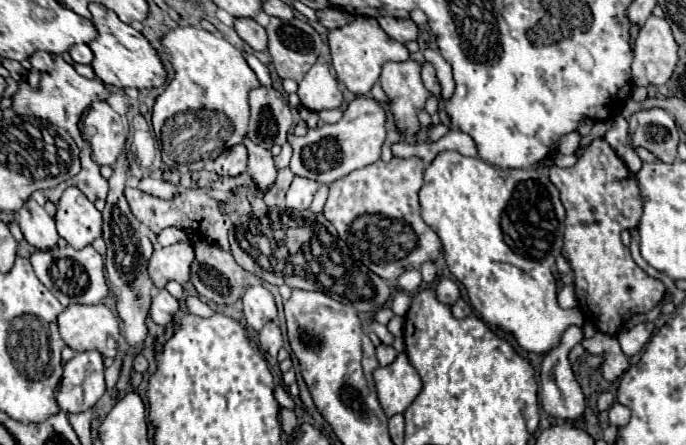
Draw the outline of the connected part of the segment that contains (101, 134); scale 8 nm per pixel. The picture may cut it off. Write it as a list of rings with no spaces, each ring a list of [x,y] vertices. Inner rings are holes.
[[[95,102],[85,112],[83,126],[93,130],[93,134],[87,138],[93,150],[93,160],[101,166],[115,166],[115,160],[119,158],[127,140],[121,116],[107,102]]]

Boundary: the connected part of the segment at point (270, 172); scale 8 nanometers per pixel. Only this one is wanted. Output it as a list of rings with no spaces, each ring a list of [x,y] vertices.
[[[245,138],[243,144],[249,150],[249,166],[247,166],[247,172],[255,180],[255,186],[259,190],[265,190],[267,186],[271,186],[275,182],[275,176],[277,176],[277,168],[273,164],[273,156],[265,148],[259,148],[257,144],[251,144],[249,138]]]

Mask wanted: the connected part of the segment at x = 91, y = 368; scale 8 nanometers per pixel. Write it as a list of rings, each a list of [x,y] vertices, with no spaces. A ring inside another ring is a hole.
[[[97,350],[75,354],[63,370],[55,398],[65,412],[85,412],[93,408],[105,392],[105,364]]]

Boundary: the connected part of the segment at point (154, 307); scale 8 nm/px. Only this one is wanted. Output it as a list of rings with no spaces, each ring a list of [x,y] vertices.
[[[159,290],[155,296],[153,296],[153,302],[151,302],[151,308],[149,308],[149,316],[155,324],[169,324],[175,316],[175,312],[179,310],[179,302],[167,292],[167,290]]]

